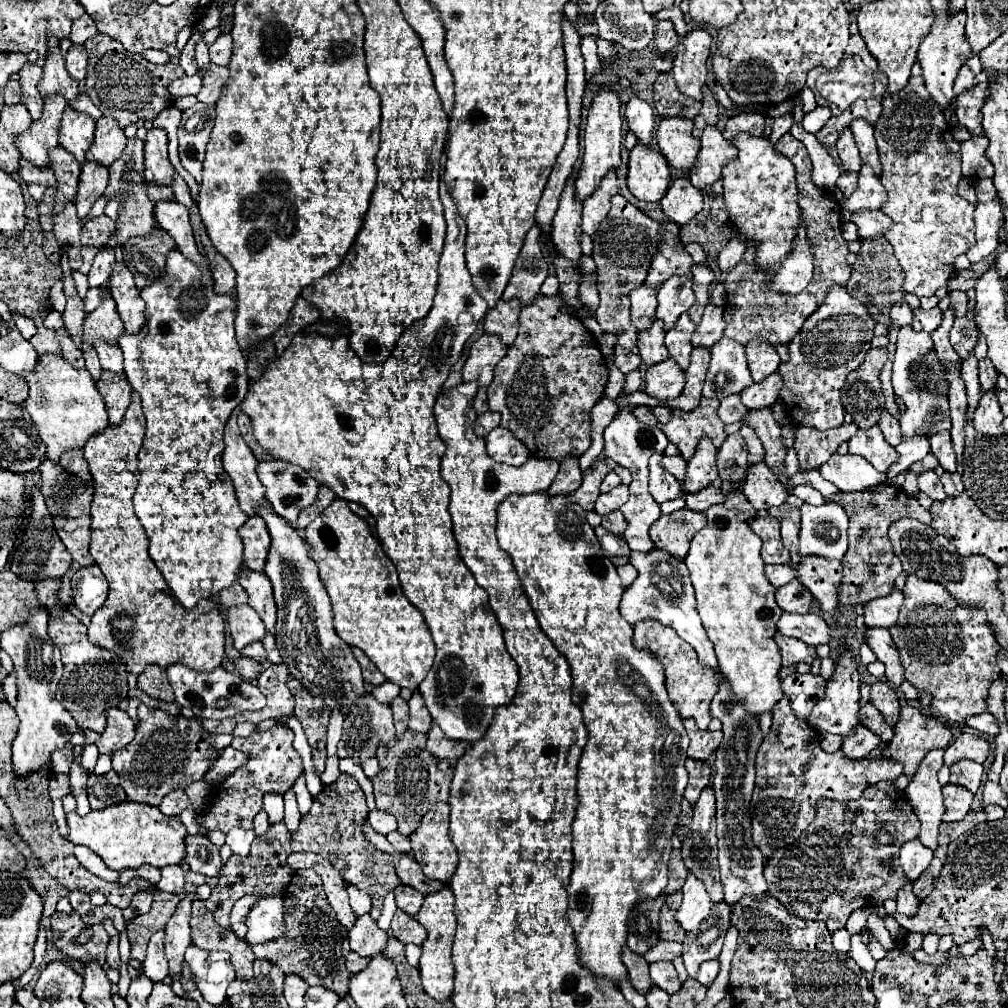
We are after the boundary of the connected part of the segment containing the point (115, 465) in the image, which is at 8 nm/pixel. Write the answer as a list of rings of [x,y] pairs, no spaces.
[[[132,393],[132,403],[122,425],[106,427],[84,445],[84,459],[88,461],[94,481],[90,555],[110,585],[108,599],[92,615],[88,639],[98,647],[114,651],[134,675],[140,675],[146,665],[152,663],[162,669],[168,669],[172,663],[182,663],[196,671],[214,671],[224,657],[222,615],[210,599],[200,601],[194,611],[186,611],[170,595],[162,573],[148,555],[148,537],[132,507],[132,495],[140,479],[138,451],[144,431],[146,419],[142,403],[140,397]]]

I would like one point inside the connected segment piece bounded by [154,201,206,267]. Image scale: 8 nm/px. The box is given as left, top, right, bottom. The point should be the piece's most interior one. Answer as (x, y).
(175, 218)

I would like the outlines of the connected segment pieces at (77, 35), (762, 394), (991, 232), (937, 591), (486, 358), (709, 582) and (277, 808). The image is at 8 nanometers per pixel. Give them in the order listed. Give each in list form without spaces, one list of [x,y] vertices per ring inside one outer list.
[[[84,13],[80,19],[76,19],[72,23],[72,33],[70,33],[70,41],[74,45],[84,45],[86,39],[98,35],[98,29],[96,29],[96,23],[92,21],[92,17],[88,13]]]
[[[772,373],[764,381],[746,387],[740,393],[740,397],[748,409],[764,409],[778,401],[780,389],[782,389],[782,377],[780,377],[780,373]]]
[[[996,201],[978,203],[974,221],[976,221],[976,245],[966,251],[970,263],[988,257],[998,247],[998,229],[1004,223],[1000,205]]]
[[[910,575],[904,587],[904,605],[900,609],[898,623],[890,629],[890,635],[900,649],[900,659],[906,669],[906,681],[910,681],[918,691],[926,691],[932,695],[930,711],[934,717],[942,717],[946,721],[964,721],[970,715],[978,715],[986,711],[986,697],[992,679],[1000,673],[996,665],[998,641],[994,631],[986,623],[984,611],[958,607],[956,599],[948,595],[948,591],[940,583],[918,579]]]
[[[482,335],[470,347],[470,355],[462,369],[462,379],[476,381],[478,387],[488,387],[494,377],[496,363],[506,355],[508,347],[496,335]]]
[[[712,505],[706,511],[706,519],[708,525],[694,535],[684,559],[696,591],[696,609],[714,645],[722,677],[730,683],[740,705],[758,717],[770,713],[784,697],[778,677],[782,657],[774,643],[776,621],[782,609],[774,599],[776,589],[764,575],[766,563],[760,557],[762,539],[746,521],[736,519],[736,511],[724,509],[724,505]]]
[[[267,793],[263,797],[263,810],[268,816],[270,824],[283,821],[284,818],[284,800],[282,795],[276,793]]]

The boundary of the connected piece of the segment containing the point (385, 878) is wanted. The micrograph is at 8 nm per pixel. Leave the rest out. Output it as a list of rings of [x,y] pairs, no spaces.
[[[342,773],[336,783],[324,785],[324,789],[314,797],[310,813],[302,817],[298,829],[292,833],[292,851],[312,851],[328,859],[340,871],[347,884],[358,885],[358,889],[372,897],[370,915],[378,919],[382,907],[382,893],[394,890],[401,881],[394,871],[392,855],[378,851],[364,839],[362,821],[366,817],[368,817],[368,807],[364,791],[360,789],[354,777]]]

